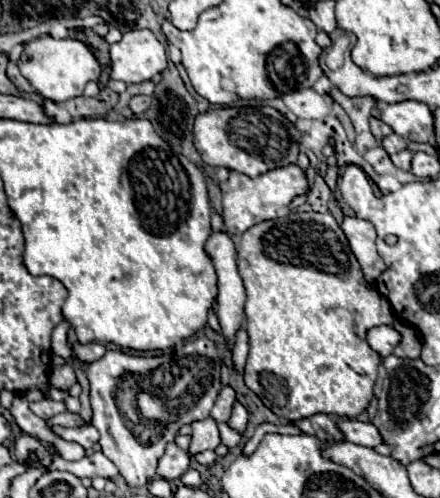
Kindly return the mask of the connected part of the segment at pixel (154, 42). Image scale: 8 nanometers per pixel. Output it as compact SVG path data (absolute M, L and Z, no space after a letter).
M151 30L125 32L117 44L111 44L111 78L125 84L137 84L157 78L167 68L165 44Z

